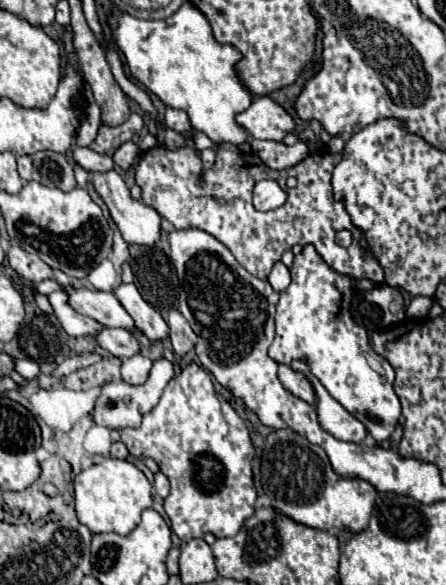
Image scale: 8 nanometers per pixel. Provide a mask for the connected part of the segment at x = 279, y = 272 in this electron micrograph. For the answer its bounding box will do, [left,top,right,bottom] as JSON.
[268,262,290,292]

